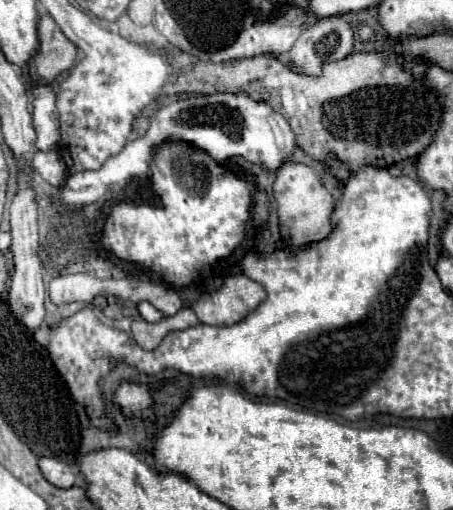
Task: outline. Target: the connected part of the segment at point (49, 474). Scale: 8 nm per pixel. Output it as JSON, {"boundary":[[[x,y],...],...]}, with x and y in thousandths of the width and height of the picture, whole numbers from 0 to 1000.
{"boundary":[[[91,896],[86,900],[86,920],[95,924],[99,939],[108,947],[117,947],[121,955],[152,959],[170,947],[170,927],[161,924],[161,916],[152,916],[148,908],[139,908],[121,896]]]}

